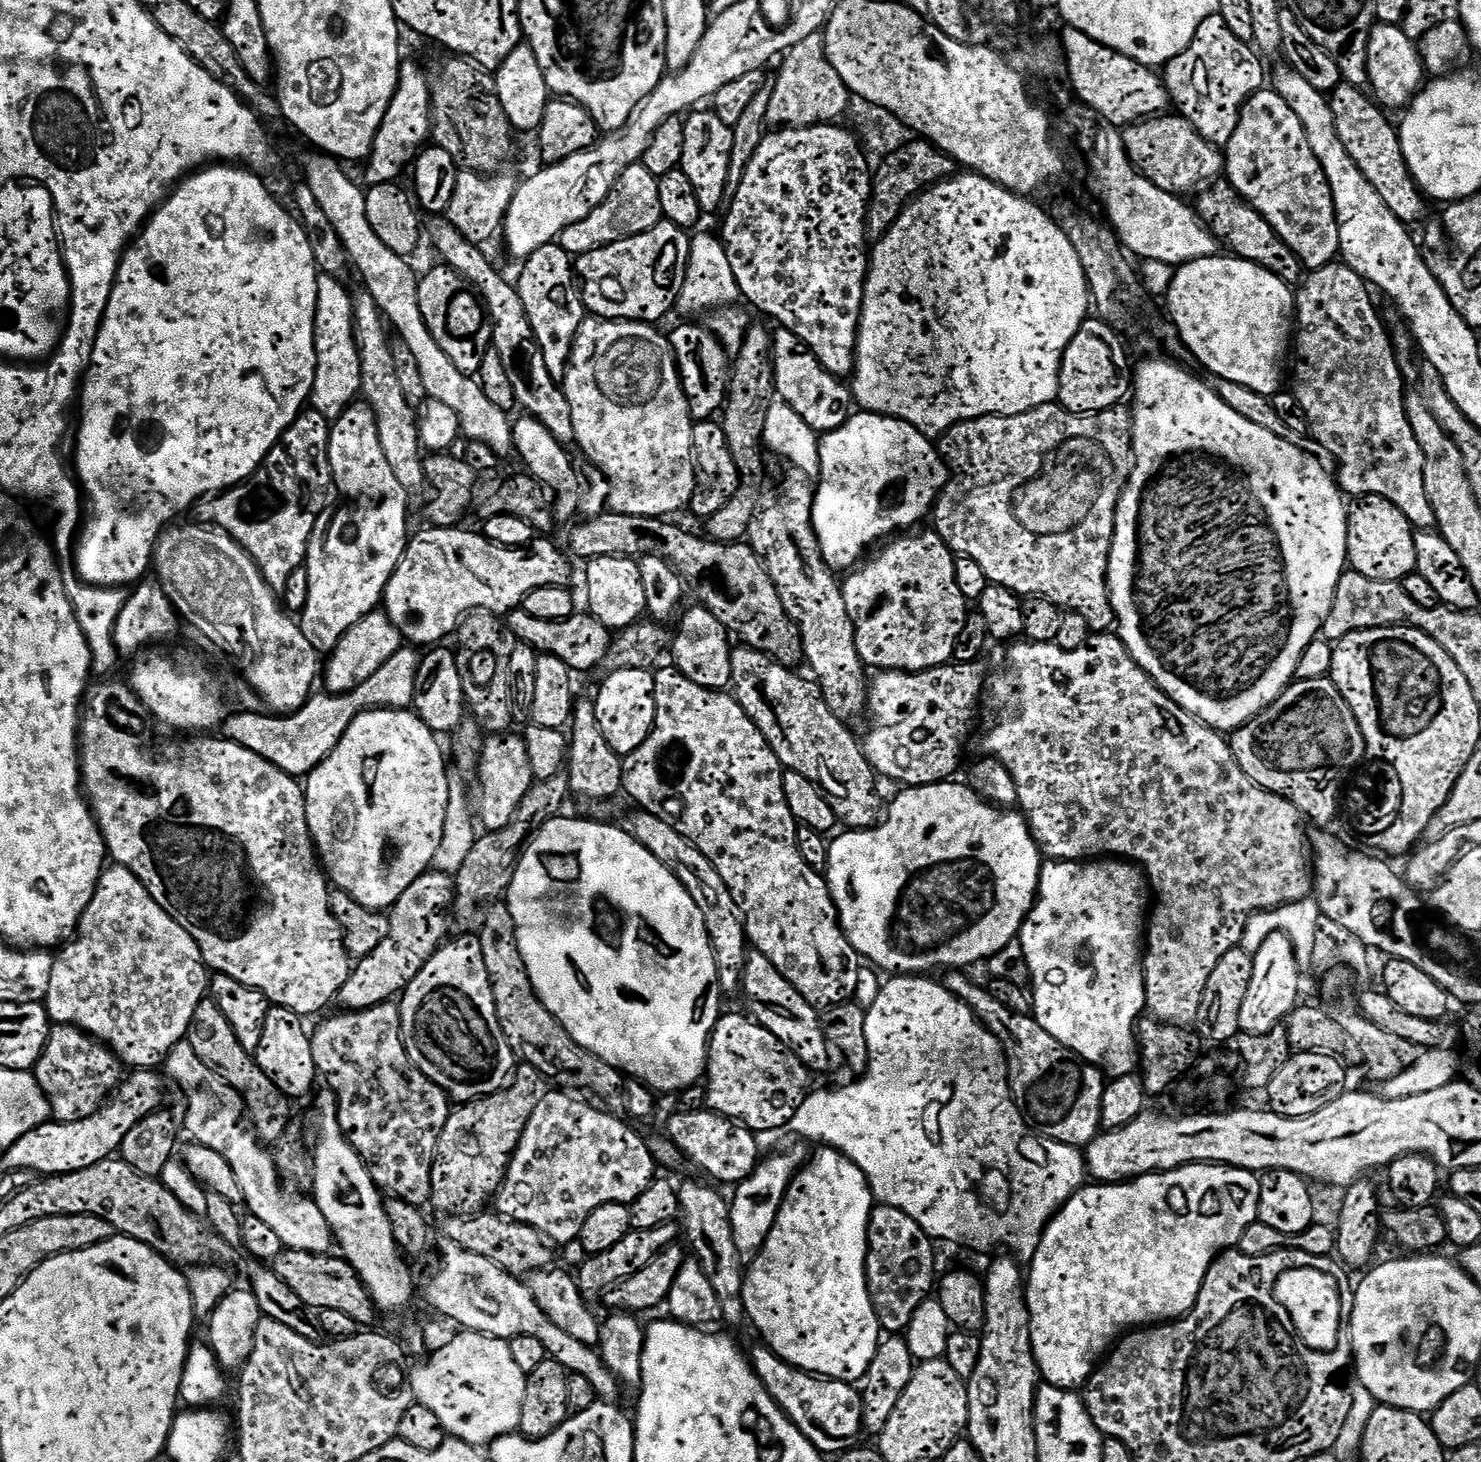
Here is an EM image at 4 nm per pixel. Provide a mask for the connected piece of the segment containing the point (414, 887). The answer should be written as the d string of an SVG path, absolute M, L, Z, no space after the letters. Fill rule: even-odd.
M429 870L422 873L390 909L390 934L366 958L356 960L351 976L346 978L338 997L341 1009L361 1012L399 997L418 978L422 966L445 943L450 932L450 913L456 901L456 881L447 872Z

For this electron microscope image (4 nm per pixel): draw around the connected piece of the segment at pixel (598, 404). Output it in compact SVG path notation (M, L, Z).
M585 318L576 335L572 353L568 359L568 369L562 381L562 387L573 414L575 443L580 444L582 451L588 455L592 464L600 467L599 475L608 481L607 507L618 514L634 514L635 516L671 517L671 512L679 508L688 508L692 496L696 493L696 443L694 442L693 418L690 406L686 402L686 394L682 390L680 371L676 365L676 355L672 349L672 341L667 335L659 332L659 327L641 324L638 320L602 320Z

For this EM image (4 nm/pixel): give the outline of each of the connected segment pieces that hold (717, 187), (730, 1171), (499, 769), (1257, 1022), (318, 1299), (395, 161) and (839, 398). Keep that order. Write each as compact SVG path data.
M715 110L695 112L684 120L686 142L682 146L682 162L679 168L686 174L686 178L690 178L694 192L698 194L701 213L719 213L726 200L726 182L730 178L730 152L734 150L732 125L722 122Z
M677 1110L670 1118L666 1129L667 1139L678 1146L681 1157L693 1160L717 1185L735 1186L744 1181L762 1159L757 1133L751 1132L743 1124L737 1124L728 1116L718 1112L684 1112Z
M509 730L503 734L489 735L480 748L479 764L474 776L480 779L478 820L484 832L497 832L502 830L502 826L510 826L514 814L518 814L518 806L522 806L522 798L526 798L534 783L530 754L526 754L526 742L523 735L515 736L514 733Z
M1281 932L1270 934L1270 938L1262 942L1262 950L1254 953L1252 961L1254 978L1250 978L1250 990L1246 990L1246 1002L1242 1002L1240 1030L1249 1036L1265 1036L1267 1032L1281 1027L1298 1007L1302 969L1296 961L1290 938Z
M285 1250L276 1260L271 1261L270 1267L278 1274L278 1278L310 1309L317 1312L322 1310L339 1310L341 1314L354 1318L361 1326L372 1326L378 1317L376 1303L368 1287L361 1282L356 1271L348 1265L348 1261L336 1254L307 1253L304 1250Z
M405 59L400 66L400 81L394 98L386 110L384 125L372 143L372 151L366 157L369 185L390 184L401 179L406 169L415 161L422 146L429 143L432 130L432 90L427 76L414 61Z
M777 329L772 339L772 365L775 372L777 397L786 401L792 410L817 434L833 432L852 414L854 398L847 383L832 376L814 357L813 351L792 331Z

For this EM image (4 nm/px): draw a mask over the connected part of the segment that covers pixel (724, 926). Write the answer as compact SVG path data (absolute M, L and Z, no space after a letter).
M643 810L637 813L630 825L633 838L642 842L642 846L646 846L646 850L650 850L650 854L654 854L654 858L658 858L658 862L662 862L662 866L666 866L666 870L670 870L670 874L674 874L682 886L686 886L686 894L694 898L694 906L702 910L702 922L706 922L721 993L739 993L744 983L744 961L748 959L750 938L744 933L743 919L726 882L722 882L722 874L718 874L710 858L706 858L706 854L702 854L702 850L695 848L689 840L682 838L682 834L678 834L670 822Z

